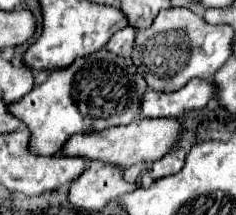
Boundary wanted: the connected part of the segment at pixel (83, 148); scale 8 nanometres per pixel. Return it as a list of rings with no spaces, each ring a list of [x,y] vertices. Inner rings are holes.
[[[136,119],[130,125],[110,127],[106,131],[88,131],[72,135],[60,149],[60,155],[66,157],[84,157],[90,161],[110,163],[124,171],[124,178],[131,183],[147,171],[148,166],[158,157],[162,157],[176,141],[180,133],[180,123],[176,119]]]

